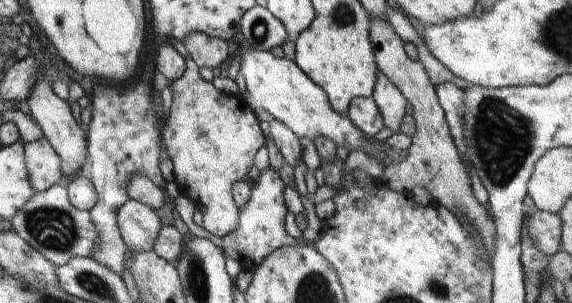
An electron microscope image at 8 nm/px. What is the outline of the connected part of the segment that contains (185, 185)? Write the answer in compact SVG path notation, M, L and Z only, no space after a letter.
M184 57L186 69L180 79L170 82L172 107L161 135L166 153L174 164L175 183L181 195L206 207L202 227L224 237L238 227L239 209L232 197L232 185L250 171L254 156L266 143L256 114L241 95L219 91L202 79L199 65Z

